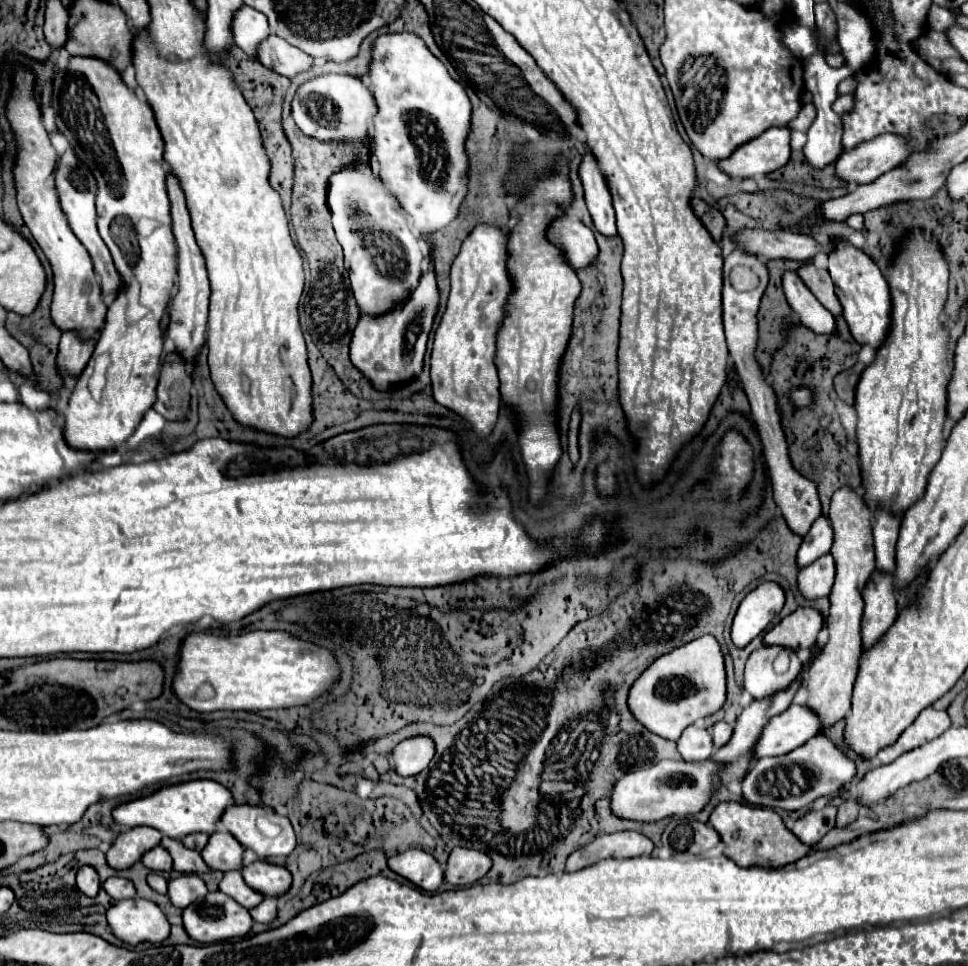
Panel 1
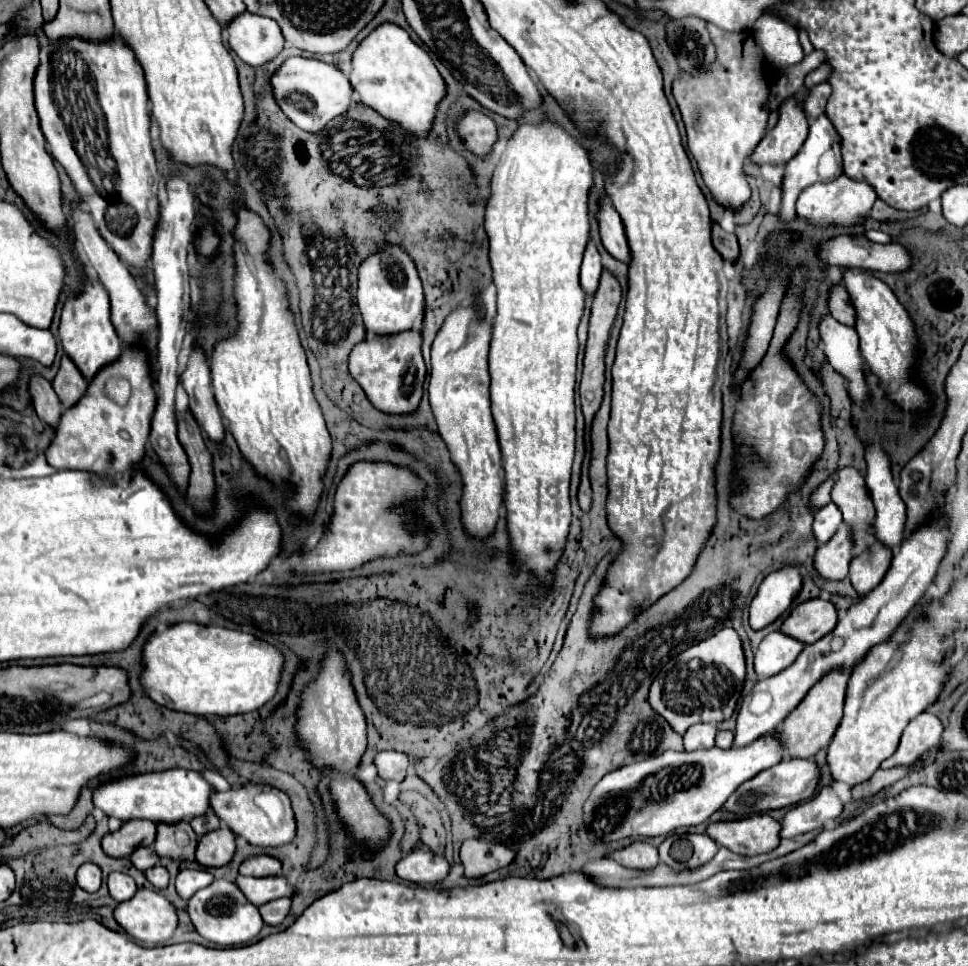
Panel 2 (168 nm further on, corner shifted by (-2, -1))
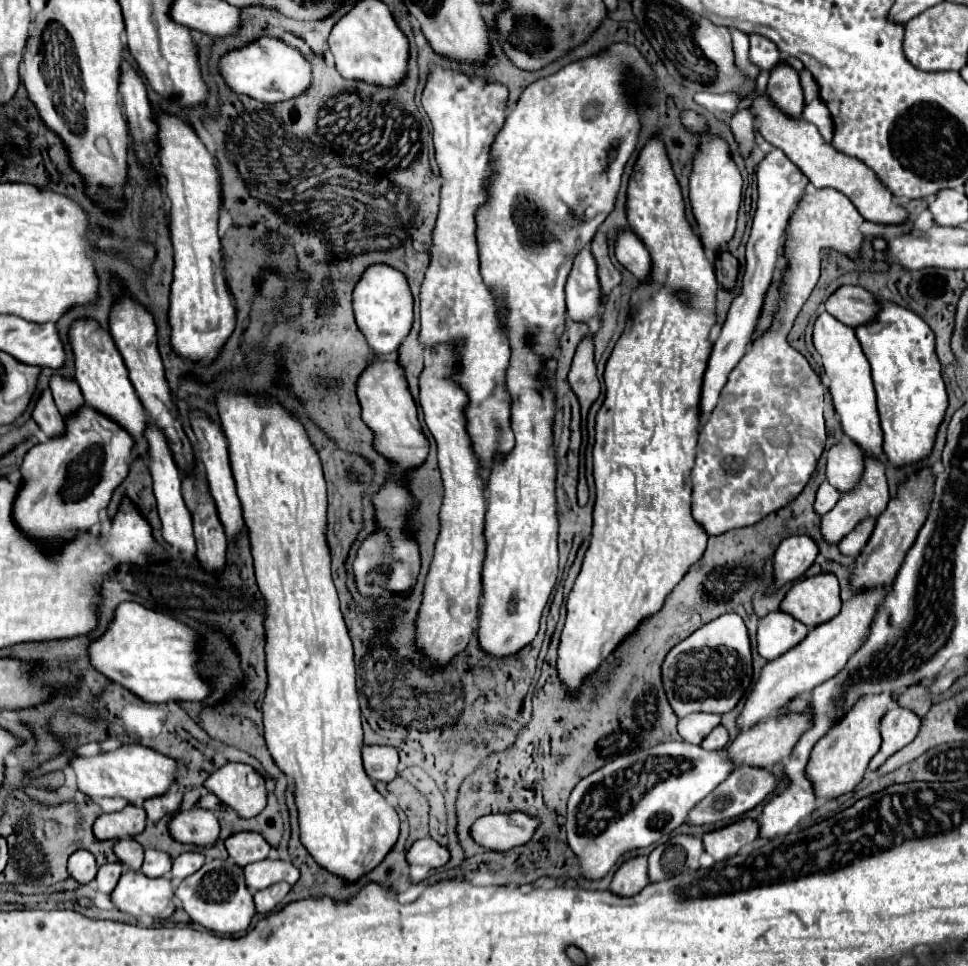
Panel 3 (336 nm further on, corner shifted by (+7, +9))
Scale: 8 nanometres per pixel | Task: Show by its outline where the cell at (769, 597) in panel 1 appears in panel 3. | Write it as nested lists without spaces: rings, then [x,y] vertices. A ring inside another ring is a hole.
[[[806,535],[786,537],[774,555],[776,581],[772,589],[778,589],[788,581],[800,579],[810,569],[810,565],[816,561],[818,553],[820,553],[818,545],[814,543],[812,537],[806,537]]]

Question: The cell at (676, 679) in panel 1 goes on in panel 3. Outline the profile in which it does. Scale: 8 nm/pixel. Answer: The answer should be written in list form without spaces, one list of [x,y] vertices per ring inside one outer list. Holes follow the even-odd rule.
[[[726,613],[694,631],[688,639],[680,641],[666,655],[662,677],[664,691],[678,717],[694,711],[718,715],[732,711],[752,683],[752,649],[742,617]]]

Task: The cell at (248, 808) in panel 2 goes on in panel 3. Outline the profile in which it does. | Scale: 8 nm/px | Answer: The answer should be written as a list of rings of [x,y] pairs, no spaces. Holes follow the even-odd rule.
[[[228,763],[220,767],[206,783],[220,801],[240,817],[256,817],[266,807],[266,781],[258,771],[244,763]]]

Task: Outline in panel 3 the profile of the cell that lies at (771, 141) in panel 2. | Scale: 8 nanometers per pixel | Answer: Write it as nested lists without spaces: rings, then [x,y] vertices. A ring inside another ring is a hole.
[[[778,63],[770,71],[770,81],[766,89],[768,97],[788,115],[800,117],[804,109],[804,95],[802,95],[802,85],[798,71],[790,67],[788,63]]]

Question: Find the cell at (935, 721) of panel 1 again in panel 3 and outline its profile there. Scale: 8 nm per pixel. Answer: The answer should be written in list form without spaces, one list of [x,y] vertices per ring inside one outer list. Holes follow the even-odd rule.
[[[894,707],[894,709],[886,711],[880,721],[882,745],[880,745],[880,751],[874,755],[874,759],[870,761],[868,769],[876,771],[890,755],[900,751],[908,743],[912,743],[918,729],[920,729],[920,717],[916,713],[912,713],[910,709]]]

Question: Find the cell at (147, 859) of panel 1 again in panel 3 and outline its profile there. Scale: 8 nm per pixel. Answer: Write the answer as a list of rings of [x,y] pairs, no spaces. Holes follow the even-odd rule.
[[[120,839],[114,843],[114,853],[120,863],[128,865],[132,871],[138,871],[144,859],[144,847],[134,839]]]

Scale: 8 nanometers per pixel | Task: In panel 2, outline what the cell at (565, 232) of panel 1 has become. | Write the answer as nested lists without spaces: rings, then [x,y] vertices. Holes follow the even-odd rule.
[[[589,241],[585,247],[585,255],[583,255],[583,265],[581,265],[581,287],[589,293],[595,293],[597,285],[599,285],[599,277],[601,277],[601,255],[597,251],[597,247]]]

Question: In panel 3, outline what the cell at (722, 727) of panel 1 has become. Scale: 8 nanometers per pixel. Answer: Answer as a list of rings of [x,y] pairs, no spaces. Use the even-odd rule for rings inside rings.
[[[718,725],[718,727],[702,741],[702,747],[704,747],[706,751],[712,751],[712,749],[726,749],[728,743],[730,743],[728,731],[726,731],[722,725]]]

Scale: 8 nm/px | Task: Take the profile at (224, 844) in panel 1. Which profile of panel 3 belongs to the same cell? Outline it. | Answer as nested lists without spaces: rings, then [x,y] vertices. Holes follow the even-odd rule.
[[[194,807],[174,815],[168,823],[168,831],[180,843],[212,845],[218,839],[220,825],[212,811]]]

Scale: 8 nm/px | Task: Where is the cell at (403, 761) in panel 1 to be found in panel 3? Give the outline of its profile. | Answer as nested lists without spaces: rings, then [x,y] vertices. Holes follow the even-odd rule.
[[[364,745],[362,747],[362,763],[364,771],[372,781],[390,783],[396,777],[398,753],[394,747],[382,745]]]

